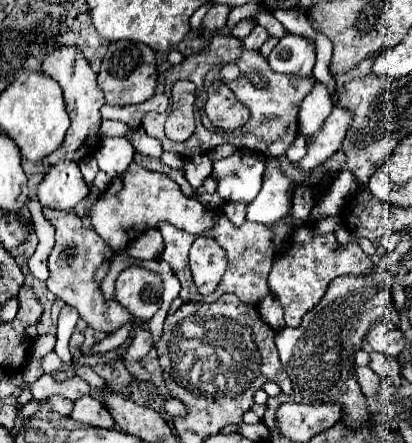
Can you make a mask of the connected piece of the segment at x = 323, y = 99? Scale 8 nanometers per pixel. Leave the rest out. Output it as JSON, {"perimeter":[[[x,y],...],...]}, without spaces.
{"perimeter":[[[316,80],[314,88],[310,90],[310,94],[304,98],[304,102],[300,106],[300,118],[298,118],[300,132],[304,136],[310,136],[316,130],[320,130],[322,122],[328,118],[332,108],[334,108],[334,104],[330,98],[330,90],[326,88],[326,84]]]}

